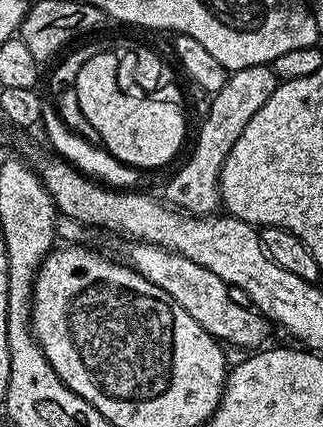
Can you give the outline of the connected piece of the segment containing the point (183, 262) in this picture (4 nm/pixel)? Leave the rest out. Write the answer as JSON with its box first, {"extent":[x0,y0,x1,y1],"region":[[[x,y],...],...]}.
{"extent":[126,242,268,352],"region":[[[135,242],[127,250],[126,265],[136,270],[145,280],[157,284],[161,292],[169,292],[205,332],[209,332],[220,343],[228,347],[240,346],[249,352],[262,347],[267,338],[268,319],[252,307],[242,307],[229,296],[229,286],[221,280],[221,276],[213,276],[209,268],[201,268],[201,264],[193,264],[180,254],[172,254],[164,246],[151,246],[148,242]]]}

